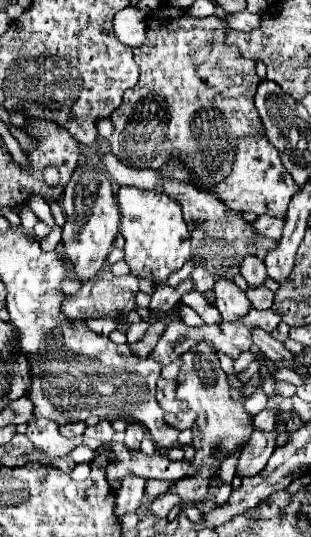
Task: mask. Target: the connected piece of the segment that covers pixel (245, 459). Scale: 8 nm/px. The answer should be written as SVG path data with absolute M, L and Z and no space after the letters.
M281 411L281 413L277 415L277 421L275 421L273 431L255 429L255 431L251 433L249 441L245 443L245 447L243 447L243 451L241 451L239 465L237 465L237 469L239 469L241 475L255 475L255 473L259 473L259 471L265 467L265 463L267 463L267 459L269 459L269 455L273 453L275 443L277 443L277 435L279 435L277 425L287 423L289 417L291 417L289 413Z

